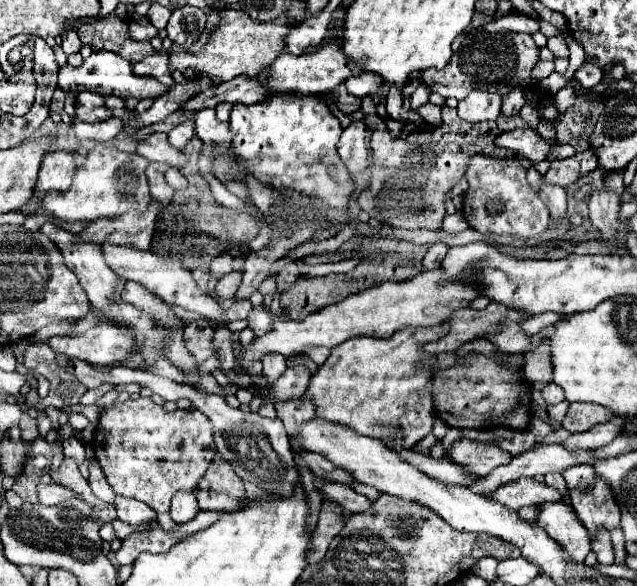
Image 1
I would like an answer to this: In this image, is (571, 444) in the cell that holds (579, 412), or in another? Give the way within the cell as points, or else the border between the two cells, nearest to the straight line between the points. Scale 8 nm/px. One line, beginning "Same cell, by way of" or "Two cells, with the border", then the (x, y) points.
Two cells, with the border (571, 434), (590, 431), (590, 429), (593, 429), (595, 426), (598, 426), (602, 423), (610, 422), (613, 418), (617, 418), (617, 416)

